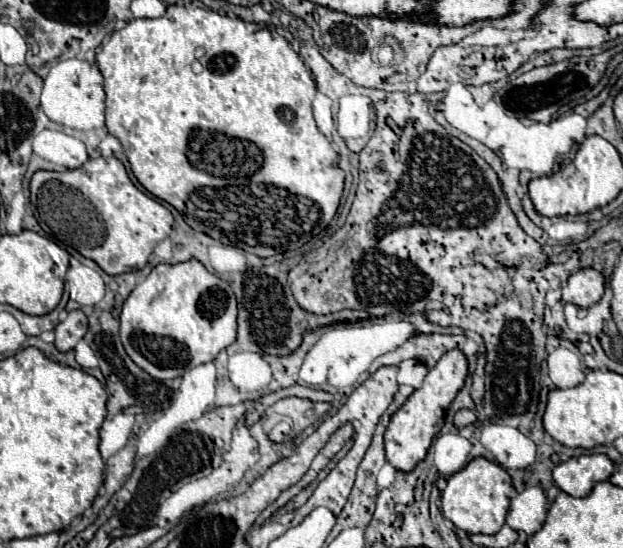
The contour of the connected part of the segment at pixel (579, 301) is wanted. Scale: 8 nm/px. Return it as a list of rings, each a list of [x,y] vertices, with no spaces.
[[[579,269],[569,275],[567,285],[563,287],[563,301],[575,303],[579,307],[591,307],[603,297],[605,279],[595,269]]]

